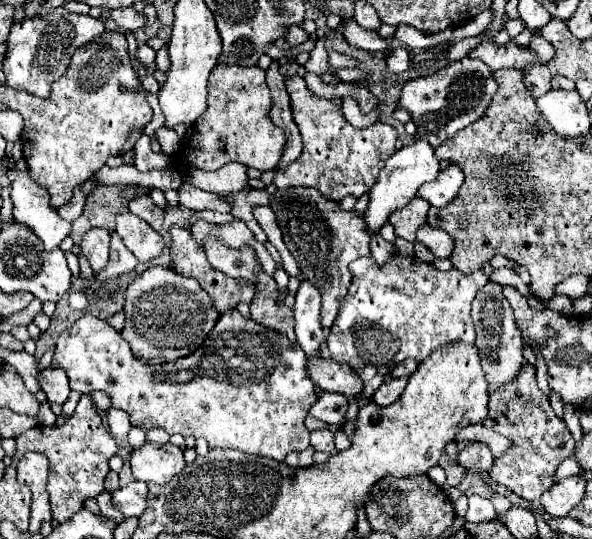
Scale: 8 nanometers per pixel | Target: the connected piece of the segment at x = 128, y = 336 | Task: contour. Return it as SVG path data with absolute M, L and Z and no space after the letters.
M155 266L139 274L125 290L123 312L125 312L125 326L121 330L121 336L129 342L135 358L145 364L163 364L189 356L203 344L205 336L211 332L211 328L219 318L219 312L215 310L209 294L197 284L197 280L189 276L179 276L179 272L175 272L169 266Z

